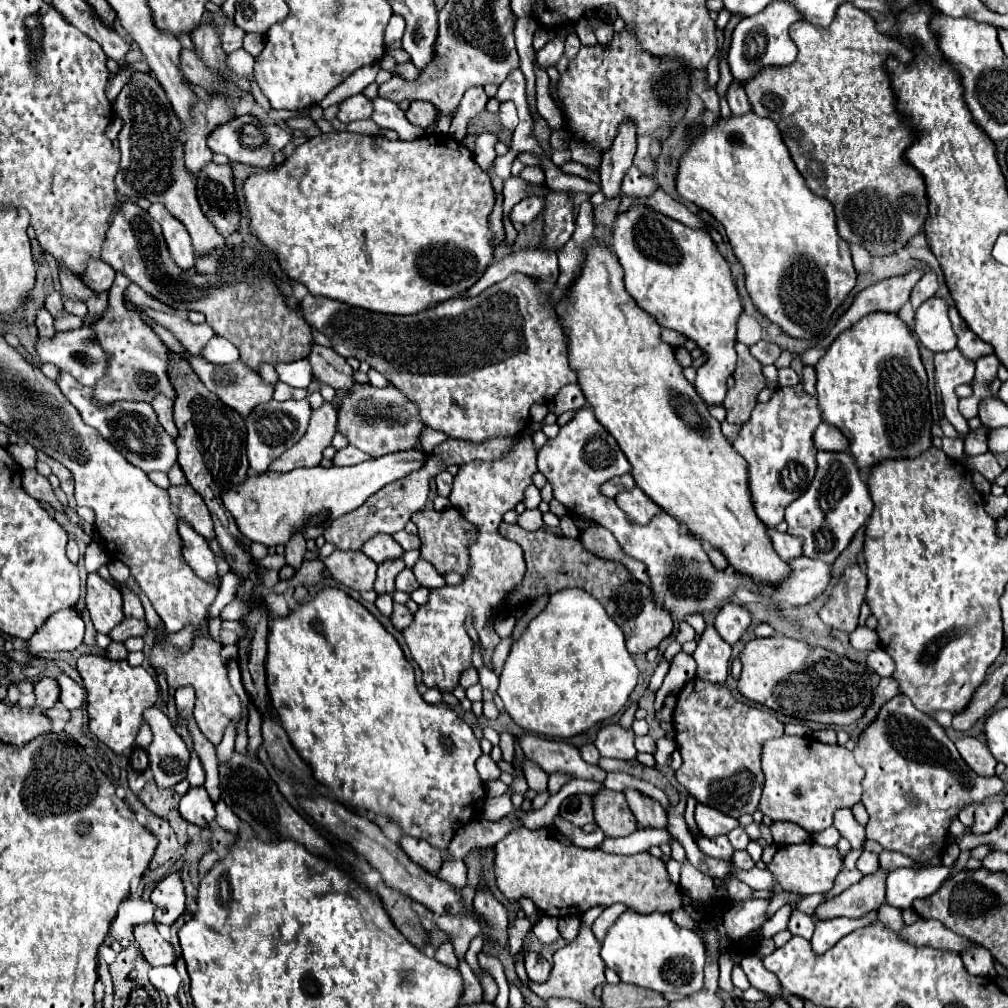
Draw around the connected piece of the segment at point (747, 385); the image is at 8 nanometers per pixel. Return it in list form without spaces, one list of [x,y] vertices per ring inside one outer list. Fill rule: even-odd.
[[[736,343],[738,351],[738,367],[734,373],[736,385],[726,393],[724,407],[728,411],[728,423],[746,423],[756,405],[758,393],[766,387],[766,377],[762,373],[760,361],[750,355],[750,349],[742,343]]]

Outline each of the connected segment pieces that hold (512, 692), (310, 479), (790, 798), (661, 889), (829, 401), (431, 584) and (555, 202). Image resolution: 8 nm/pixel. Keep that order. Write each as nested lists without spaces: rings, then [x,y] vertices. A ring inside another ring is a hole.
[[[572,587],[550,595],[546,609],[534,617],[522,637],[512,645],[500,675],[498,695],[516,725],[530,733],[568,739],[616,715],[628,701],[638,681],[638,667],[626,651],[622,629],[608,617],[604,607],[584,589]]]
[[[410,449],[382,455],[352,467],[326,469],[318,465],[312,469],[296,469],[286,473],[264,471],[256,477],[246,477],[240,487],[224,491],[224,507],[232,513],[240,533],[248,541],[256,541],[266,547],[286,545],[292,535],[304,535],[308,541],[320,537],[330,521],[354,511],[384,485],[424,467],[424,461],[424,453]]]
[[[812,737],[770,739],[762,753],[762,771],[766,775],[760,811],[772,821],[790,821],[818,833],[832,825],[832,815],[840,807],[852,807],[860,801],[860,779],[864,769],[856,763],[852,751],[842,745],[824,745]]]
[[[518,827],[495,845],[496,887],[508,899],[528,897],[550,917],[582,915],[590,907],[624,903],[638,913],[670,913],[682,907],[678,885],[670,883],[666,867],[650,853],[610,855],[602,849],[580,849],[552,827],[530,831]]]
[[[872,313],[872,315],[866,315],[864,319],[860,319],[856,325],[852,325],[850,329],[846,329],[844,333],[838,335],[838,339],[830,345],[828,353],[816,363],[816,375],[818,375],[818,383],[816,383],[816,391],[818,391],[818,407],[820,407],[820,413],[822,413],[822,421],[840,429],[842,435],[848,439],[848,449],[846,453],[850,453],[854,457],[854,463],[860,471],[866,471],[866,469],[872,469],[874,465],[878,465],[880,461],[884,459],[912,459],[912,457],[918,457],[922,455],[926,449],[932,447],[932,411],[930,411],[930,399],[928,399],[928,379],[926,379],[926,369],[922,365],[922,359],[920,359],[920,349],[918,349],[918,343],[914,339],[914,335],[910,333],[910,329],[906,327],[906,323],[896,317],[896,315],[890,315],[890,313]]]
[[[418,559],[418,563],[414,565],[412,571],[414,571],[416,579],[420,581],[420,585],[424,585],[428,589],[436,589],[436,587],[444,587],[446,585],[446,581],[436,573],[432,563],[428,563],[424,559]]]
[[[550,193],[546,195],[546,237],[542,245],[554,247],[558,251],[574,233],[574,215],[572,215],[572,201],[566,193]]]

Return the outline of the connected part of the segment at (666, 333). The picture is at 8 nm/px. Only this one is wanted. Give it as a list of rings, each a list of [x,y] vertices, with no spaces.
[[[662,329],[660,337],[662,337],[664,343],[668,343],[668,345],[672,345],[672,347],[680,347],[680,345],[686,341],[684,335],[680,335],[680,333],[676,333],[676,331],[670,331],[670,329]]]

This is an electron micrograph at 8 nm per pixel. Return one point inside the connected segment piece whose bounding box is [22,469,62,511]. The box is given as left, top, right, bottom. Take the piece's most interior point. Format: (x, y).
(36, 486)

